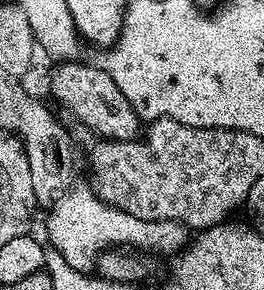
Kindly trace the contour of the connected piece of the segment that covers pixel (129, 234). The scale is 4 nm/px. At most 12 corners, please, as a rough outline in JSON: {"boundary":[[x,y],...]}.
{"boundary":[[70,186],[48,208],[48,242],[77,271],[106,249],[172,256],[191,238]]}

